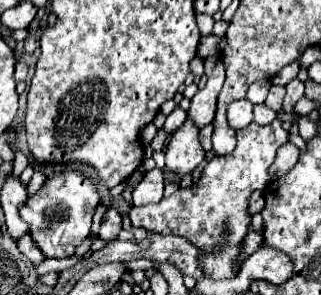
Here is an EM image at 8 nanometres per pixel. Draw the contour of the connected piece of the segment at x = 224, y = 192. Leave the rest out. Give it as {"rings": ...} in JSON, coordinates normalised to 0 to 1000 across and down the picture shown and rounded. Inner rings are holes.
{"rings":[[[866,400],[835,427],[785,414],[735,454],[741,495],[729,515],[667,529],[592,644],[555,644],[486,692],[417,698],[405,712],[417,773],[442,766],[486,793],[555,793],[617,834],[636,854],[629,902],[654,942],[729,942],[735,902],[723,895],[723,875],[748,854],[748,820],[779,766],[779,725],[766,712],[773,671],[791,644],[822,644],[835,631],[835,569],[854,549],[866,502],[897,481],[897,441],[885,441],[879,407]]]}

